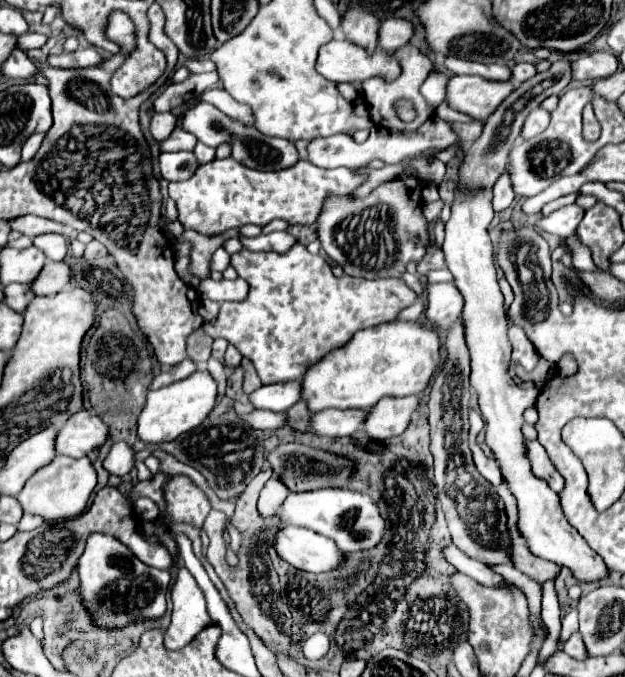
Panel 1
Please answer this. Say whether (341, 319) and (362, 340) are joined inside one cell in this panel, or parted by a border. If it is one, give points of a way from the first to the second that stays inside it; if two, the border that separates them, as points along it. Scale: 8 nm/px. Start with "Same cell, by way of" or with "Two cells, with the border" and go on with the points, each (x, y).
Two cells, with the border (333, 350), (343, 346), (345, 341), (351, 340), (351, 337), (358, 330), (371, 328), (378, 324), (385, 324)

